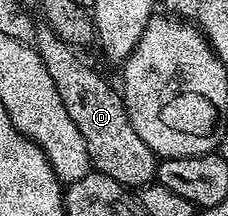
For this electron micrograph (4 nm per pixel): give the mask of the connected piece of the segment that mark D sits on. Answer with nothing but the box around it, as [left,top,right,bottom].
[33,26,159,190]

